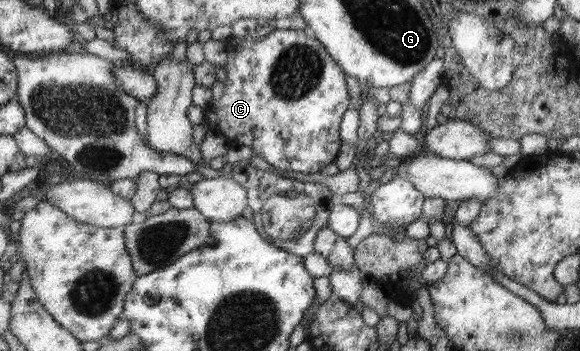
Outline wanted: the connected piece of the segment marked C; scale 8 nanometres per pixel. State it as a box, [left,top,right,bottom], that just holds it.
[204,29,351,173]

